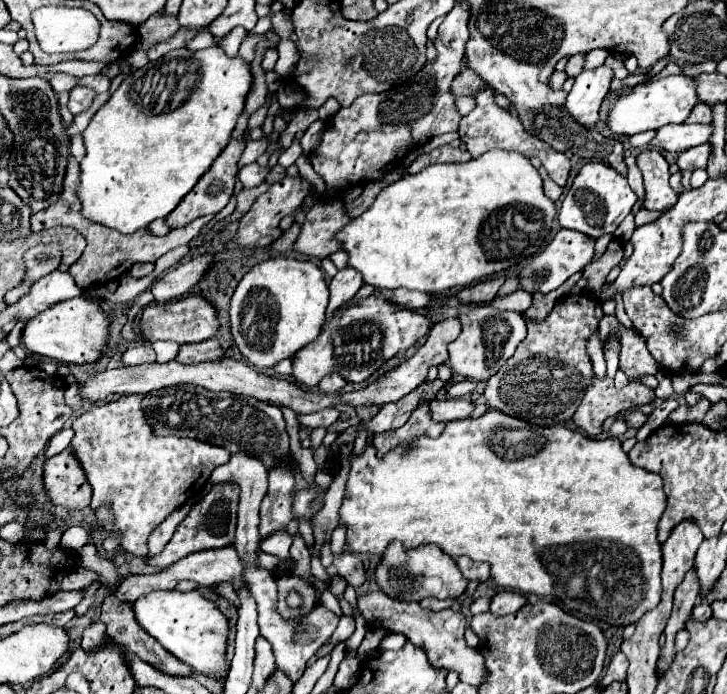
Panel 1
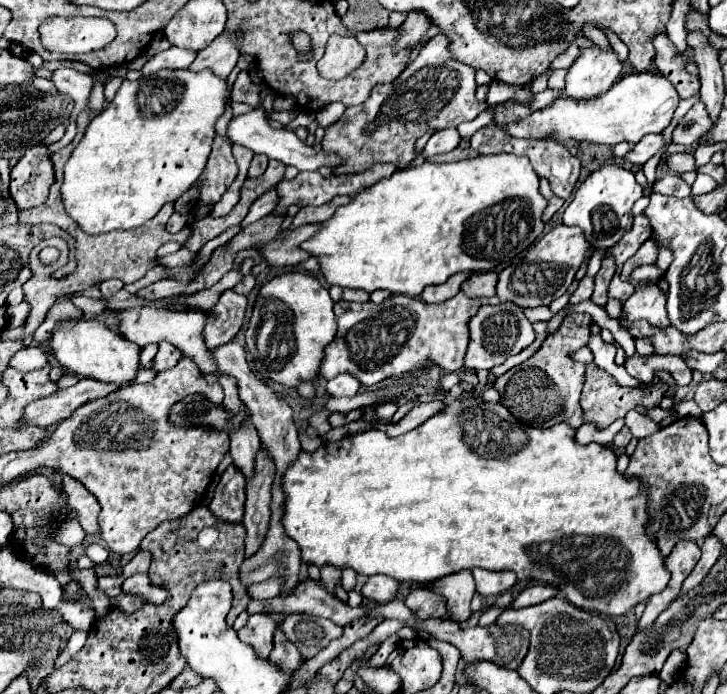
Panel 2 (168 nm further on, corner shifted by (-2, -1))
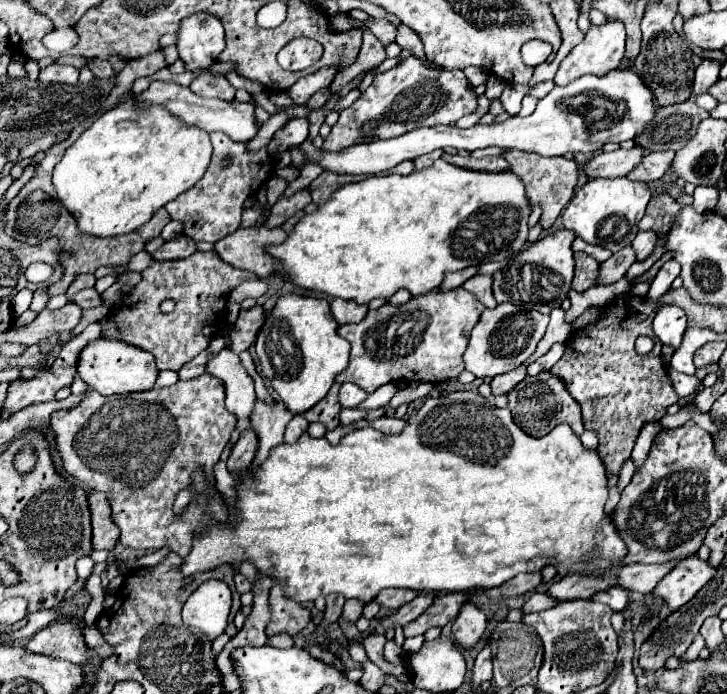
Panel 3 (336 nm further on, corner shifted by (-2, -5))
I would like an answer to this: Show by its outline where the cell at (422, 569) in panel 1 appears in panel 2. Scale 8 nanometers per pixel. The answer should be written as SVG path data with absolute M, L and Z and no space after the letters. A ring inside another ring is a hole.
M455 572L455 576L443 576L435 584L427 584L429 590L439 592L447 600L447 608L453 614L453 620L461 622L471 616L471 596L475 592L475 580L471 572Z

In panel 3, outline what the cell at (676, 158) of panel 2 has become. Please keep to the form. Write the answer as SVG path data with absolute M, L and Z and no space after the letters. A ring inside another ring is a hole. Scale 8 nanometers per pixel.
M667 150L667 152L649 152L647 156L643 156L641 164L635 166L627 174L627 178L631 178L631 180L643 180L643 182L659 180L667 172L673 156L675 156L675 152L671 152L671 150Z

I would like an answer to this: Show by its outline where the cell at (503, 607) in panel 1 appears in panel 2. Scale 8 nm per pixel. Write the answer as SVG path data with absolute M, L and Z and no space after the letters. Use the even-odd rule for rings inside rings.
M531 584L527 588L523 588L517 598L513 600L511 608L523 608L523 606L535 606L535 604L541 604L553 596L557 596L557 588L553 586L545 586L545 584Z

